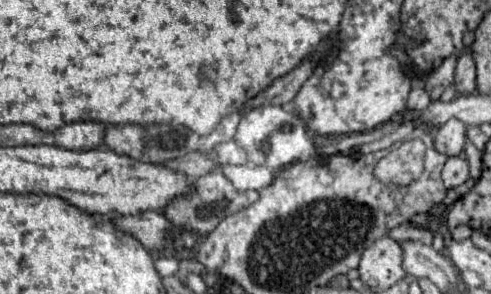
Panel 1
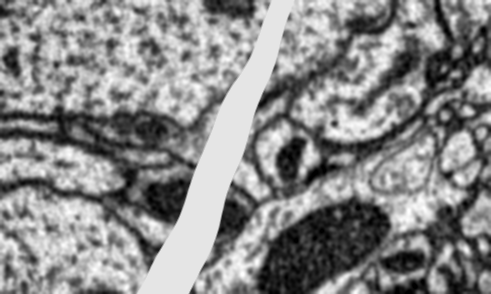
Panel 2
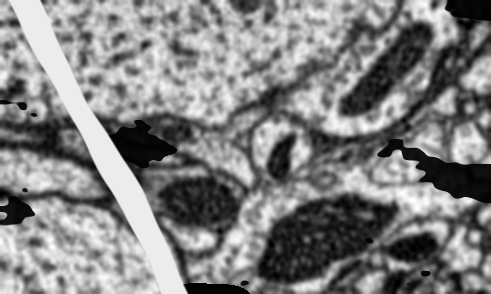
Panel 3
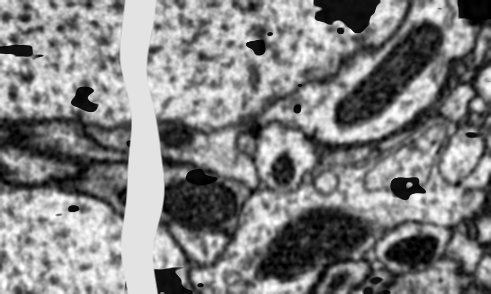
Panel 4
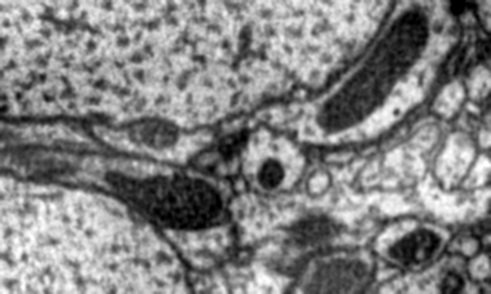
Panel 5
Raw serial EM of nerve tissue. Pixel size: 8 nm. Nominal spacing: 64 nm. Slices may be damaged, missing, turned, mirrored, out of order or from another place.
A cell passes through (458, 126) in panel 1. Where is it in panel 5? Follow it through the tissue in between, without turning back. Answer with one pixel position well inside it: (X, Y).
(460, 150)

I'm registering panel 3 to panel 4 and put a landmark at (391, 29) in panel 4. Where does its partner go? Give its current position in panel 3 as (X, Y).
(387, 22)

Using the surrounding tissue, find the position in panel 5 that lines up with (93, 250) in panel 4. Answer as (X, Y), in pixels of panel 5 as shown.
(110, 251)

